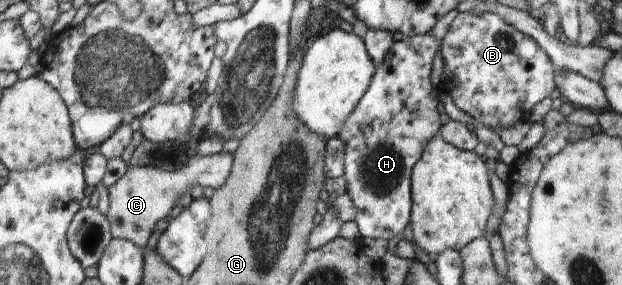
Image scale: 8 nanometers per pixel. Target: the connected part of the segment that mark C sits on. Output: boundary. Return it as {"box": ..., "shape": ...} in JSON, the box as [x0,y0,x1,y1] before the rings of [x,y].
{"box":[106,152,233,248],"shape":[[[220,152],[206,157],[195,153],[185,167],[171,174],[165,170],[157,170],[157,167],[154,166],[129,167],[125,174],[108,188],[110,205],[106,217],[112,238],[130,240],[133,244],[139,245],[139,248],[144,248],[157,220],[167,218],[167,214],[171,212],[171,208],[175,206],[177,198],[183,192],[187,192],[195,184],[199,184],[202,188],[223,187],[230,176],[233,164],[232,154]]]}

